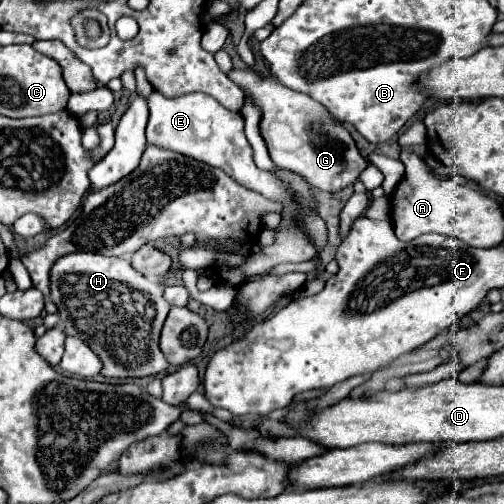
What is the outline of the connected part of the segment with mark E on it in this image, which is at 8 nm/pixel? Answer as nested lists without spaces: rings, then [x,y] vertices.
[[[156,90],[148,96],[150,120],[146,126],[146,138],[150,144],[156,144],[166,150],[180,152],[198,162],[206,162],[222,172],[230,174],[238,184],[266,196],[268,200],[278,200],[282,204],[282,214],[290,208],[292,200],[306,210],[316,210],[318,202],[310,190],[310,184],[294,172],[284,172],[280,168],[260,170],[252,160],[252,148],[244,136],[244,118],[240,112],[232,112],[218,104],[212,96],[192,92],[178,98],[166,98]]]

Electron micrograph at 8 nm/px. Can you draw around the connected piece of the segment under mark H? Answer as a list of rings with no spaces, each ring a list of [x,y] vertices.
[[[74,252],[60,256],[50,268],[50,298],[58,306],[58,316],[66,334],[84,340],[102,360],[102,376],[108,378],[140,378],[168,370],[168,362],[158,348],[162,324],[170,312],[170,304],[162,296],[162,284],[150,282],[136,272],[124,258],[108,258],[92,252]]]

